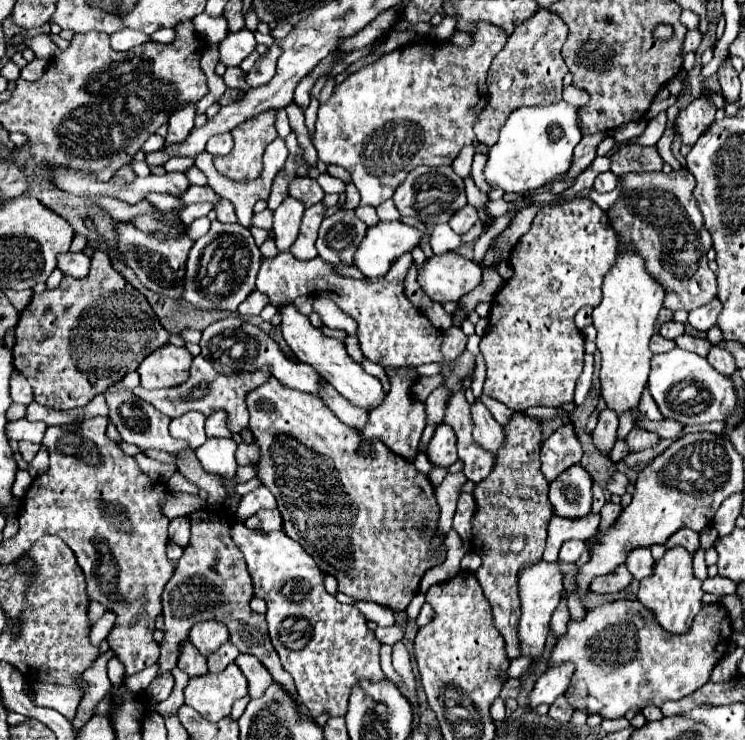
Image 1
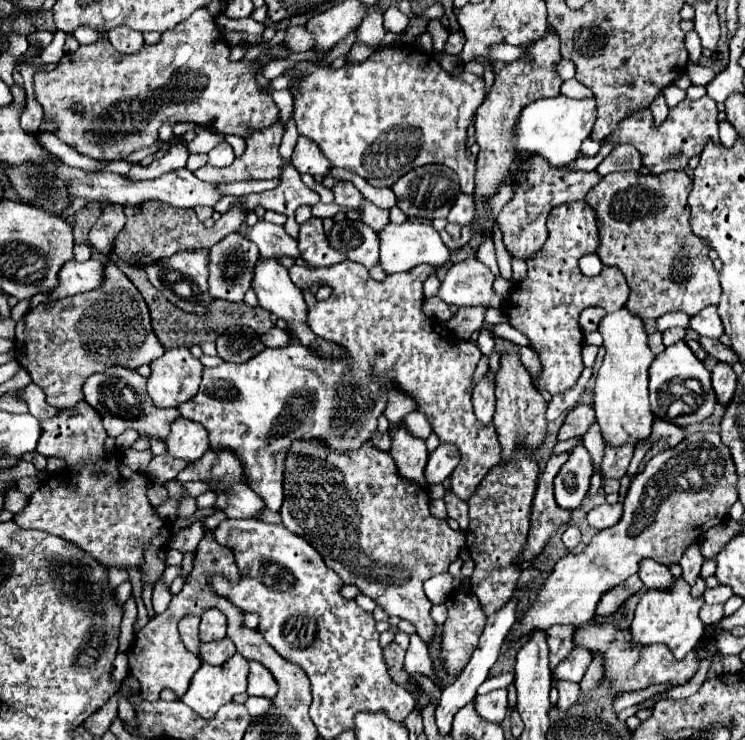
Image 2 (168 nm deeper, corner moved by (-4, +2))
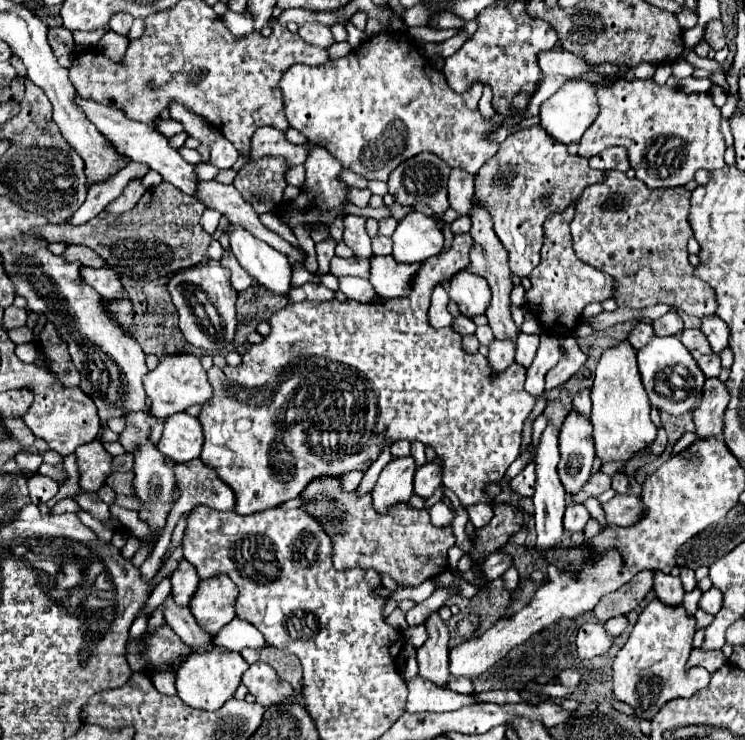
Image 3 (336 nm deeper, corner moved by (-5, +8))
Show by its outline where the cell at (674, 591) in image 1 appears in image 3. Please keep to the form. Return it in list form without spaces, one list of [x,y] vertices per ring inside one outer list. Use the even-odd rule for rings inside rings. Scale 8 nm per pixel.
[[[658,598],[648,602],[648,606],[640,612],[634,630],[630,632],[626,644],[620,648],[612,666],[616,700],[630,704],[640,720],[652,720],[658,708],[662,708],[662,704],[666,704],[668,700],[692,696],[694,692],[704,688],[710,682],[710,673],[699,666],[686,669],[694,634],[696,618],[688,616],[682,604],[676,608],[662,604]]]

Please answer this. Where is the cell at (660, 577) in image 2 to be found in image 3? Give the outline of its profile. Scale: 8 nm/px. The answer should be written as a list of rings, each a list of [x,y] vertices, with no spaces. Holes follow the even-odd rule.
[[[654,570],[654,594],[658,600],[662,600],[668,606],[682,604],[682,596],[684,596],[682,580],[678,576],[670,576],[660,570]]]

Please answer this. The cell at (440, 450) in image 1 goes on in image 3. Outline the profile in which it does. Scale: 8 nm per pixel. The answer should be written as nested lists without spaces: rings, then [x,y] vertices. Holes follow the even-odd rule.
[[[438,460],[422,464],[414,476],[414,492],[430,498],[438,486],[442,486],[442,464]]]

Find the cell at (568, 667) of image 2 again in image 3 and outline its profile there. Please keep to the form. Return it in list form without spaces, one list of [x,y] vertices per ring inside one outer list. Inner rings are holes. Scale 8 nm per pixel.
[[[586,622],[580,626],[576,636],[576,654],[580,660],[592,660],[594,656],[604,654],[612,646],[614,638],[606,634],[604,626],[596,622]]]

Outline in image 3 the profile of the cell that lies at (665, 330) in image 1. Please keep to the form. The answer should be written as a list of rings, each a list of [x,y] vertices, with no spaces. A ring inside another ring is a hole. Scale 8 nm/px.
[[[676,312],[664,314],[662,318],[654,320],[652,326],[654,326],[656,336],[674,336],[674,334],[680,334],[684,330],[684,322]]]

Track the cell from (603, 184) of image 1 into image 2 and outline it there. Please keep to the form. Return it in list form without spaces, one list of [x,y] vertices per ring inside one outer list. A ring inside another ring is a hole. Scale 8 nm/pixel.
[[[529,158],[529,166],[521,170],[517,166],[515,170],[515,182],[513,182],[513,198],[503,206],[501,214],[497,216],[497,224],[503,232],[503,244],[507,252],[513,258],[529,260],[531,254],[541,250],[545,244],[547,232],[545,232],[545,220],[549,216],[549,210],[555,206],[569,202],[569,200],[583,200],[585,194],[601,180],[597,172],[583,172],[583,170],[571,170],[567,166],[555,168],[545,162],[545,158]]]

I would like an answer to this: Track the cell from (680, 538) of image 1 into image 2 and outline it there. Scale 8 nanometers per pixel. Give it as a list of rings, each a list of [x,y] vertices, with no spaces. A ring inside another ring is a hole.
[[[697,542],[695,544],[691,544],[689,548],[687,548],[687,552],[683,554],[683,558],[681,558],[681,562],[679,562],[679,566],[683,568],[683,578],[685,578],[685,582],[689,584],[689,586],[693,586],[693,582],[697,580],[697,576],[699,576],[699,570],[701,570],[701,564],[703,564],[703,558],[701,558],[701,552],[699,552],[699,546],[697,546]]]

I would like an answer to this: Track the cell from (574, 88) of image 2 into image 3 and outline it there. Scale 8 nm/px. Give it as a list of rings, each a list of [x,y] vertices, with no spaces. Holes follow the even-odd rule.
[[[616,80],[610,86],[596,88],[600,114],[580,140],[580,156],[594,156],[608,146],[626,146],[630,166],[636,178],[650,188],[686,186],[698,168],[714,170],[724,166],[724,136],[720,132],[720,108],[712,102],[710,94],[684,94],[680,88],[656,86],[654,80]]]

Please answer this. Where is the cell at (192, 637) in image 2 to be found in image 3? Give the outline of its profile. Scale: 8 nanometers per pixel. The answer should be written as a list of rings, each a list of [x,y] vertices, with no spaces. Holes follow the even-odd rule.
[[[182,560],[178,568],[172,572],[172,598],[178,606],[190,608],[190,600],[198,588],[198,574],[188,560]]]

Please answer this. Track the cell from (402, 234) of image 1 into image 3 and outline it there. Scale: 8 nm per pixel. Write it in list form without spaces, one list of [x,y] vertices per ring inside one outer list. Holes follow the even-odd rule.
[[[410,212],[404,220],[398,222],[392,242],[394,260],[412,264],[438,254],[444,246],[444,236],[434,218],[422,212]]]

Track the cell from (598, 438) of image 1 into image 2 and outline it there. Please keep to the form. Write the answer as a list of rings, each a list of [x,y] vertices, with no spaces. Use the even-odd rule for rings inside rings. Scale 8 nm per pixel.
[[[605,446],[605,458],[601,462],[601,470],[605,478],[621,480],[621,476],[627,472],[631,456],[633,456],[633,446],[619,446],[619,448]]]

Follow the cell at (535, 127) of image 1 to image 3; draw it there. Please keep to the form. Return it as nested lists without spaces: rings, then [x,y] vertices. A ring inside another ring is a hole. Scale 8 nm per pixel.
[[[568,80],[554,96],[550,96],[546,102],[542,102],[538,116],[540,116],[540,126],[548,134],[552,134],[554,140],[558,140],[562,144],[580,142],[580,138],[584,136],[588,126],[598,116],[598,102],[596,102],[592,84],[584,82],[584,80]]]

